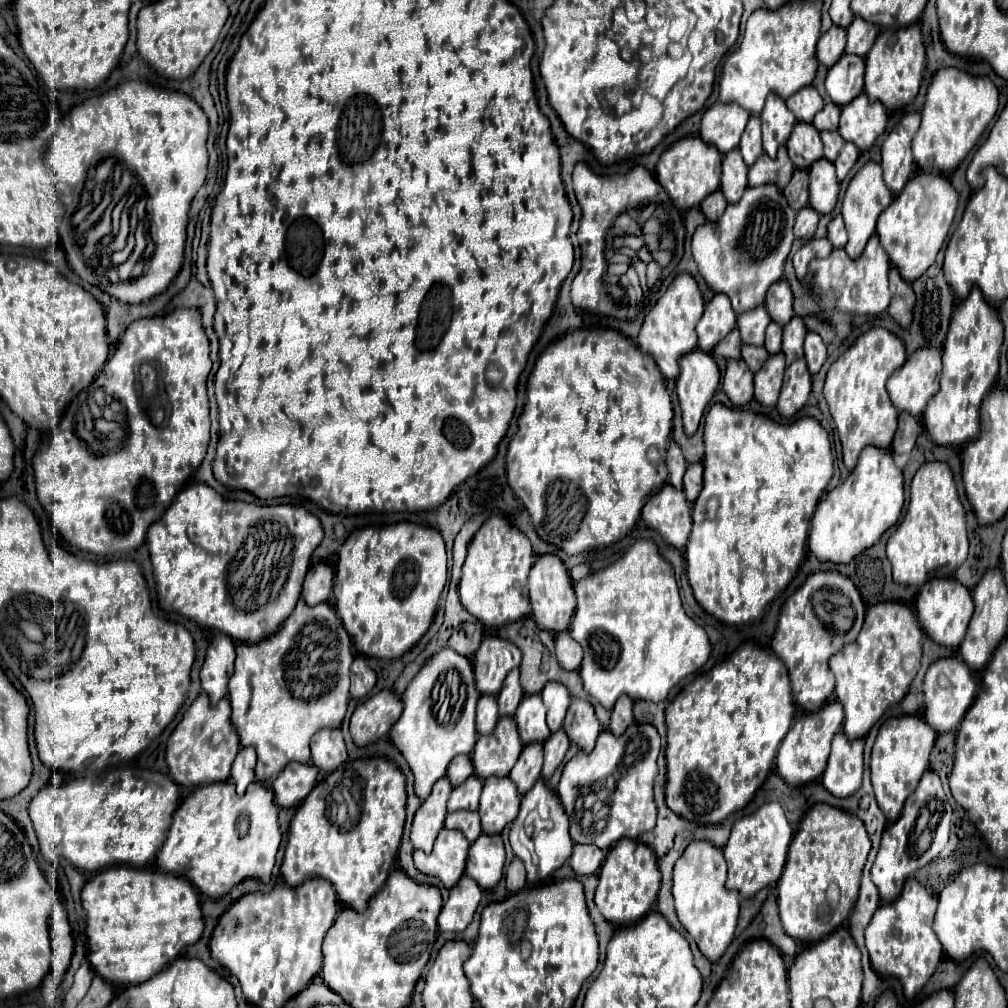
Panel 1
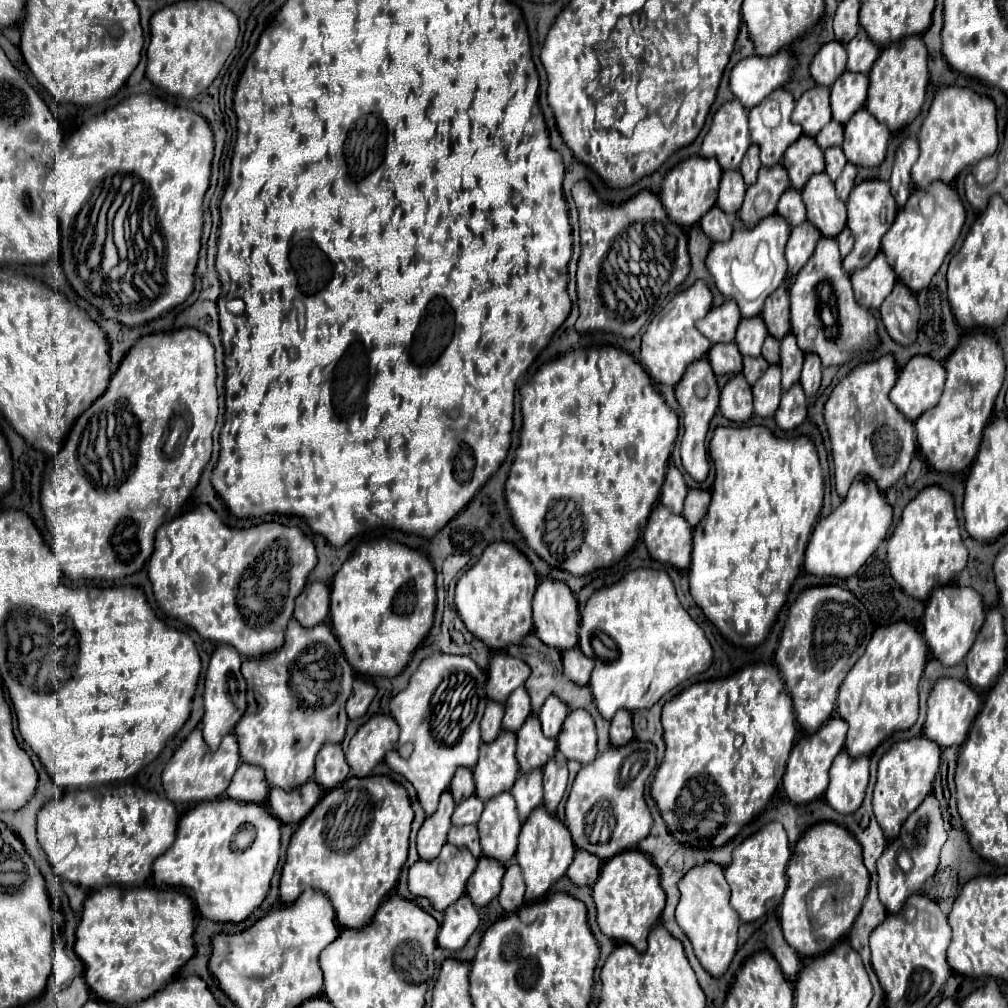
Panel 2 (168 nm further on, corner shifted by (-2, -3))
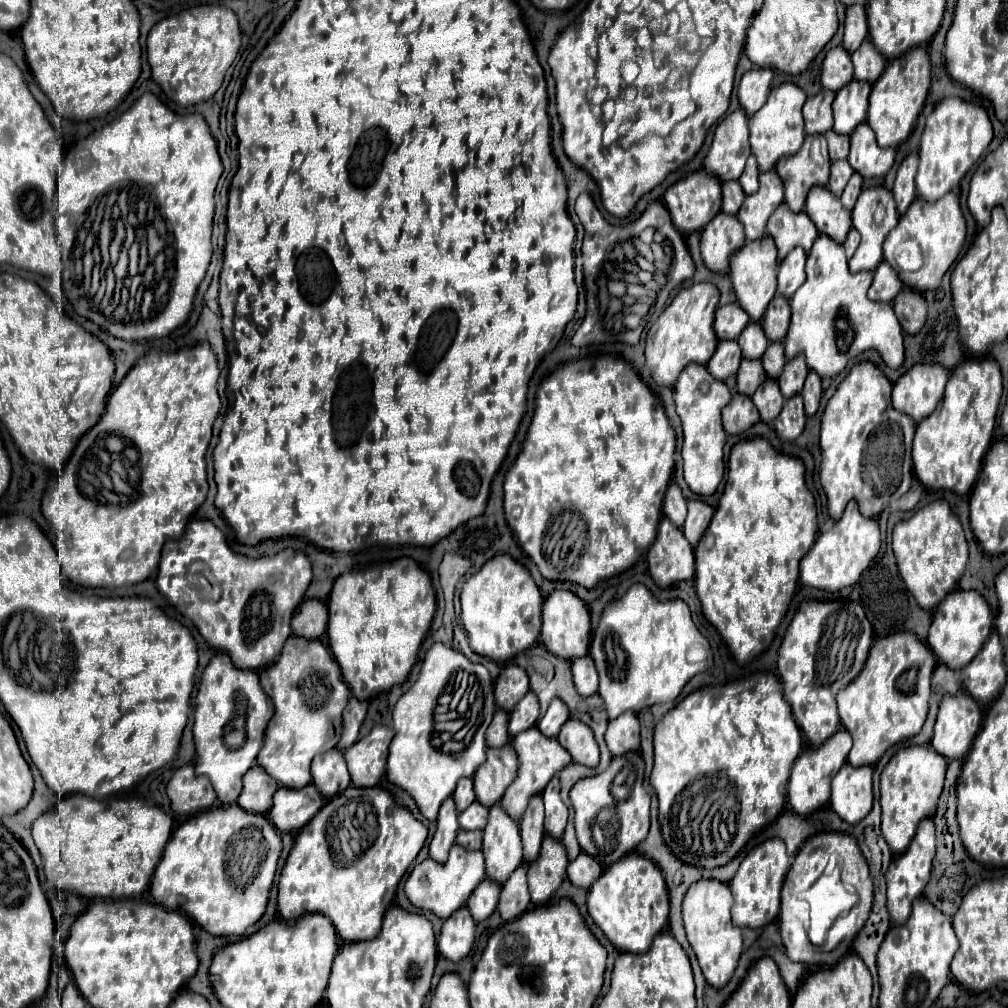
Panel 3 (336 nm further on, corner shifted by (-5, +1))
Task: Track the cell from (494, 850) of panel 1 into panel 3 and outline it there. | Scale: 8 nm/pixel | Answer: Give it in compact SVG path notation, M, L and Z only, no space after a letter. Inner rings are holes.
M485 878L485 880L475 888L475 892L469 896L467 908L471 910L471 916L475 916L477 922L489 918L491 912L497 908L499 892L501 892L501 886L495 884L493 880Z

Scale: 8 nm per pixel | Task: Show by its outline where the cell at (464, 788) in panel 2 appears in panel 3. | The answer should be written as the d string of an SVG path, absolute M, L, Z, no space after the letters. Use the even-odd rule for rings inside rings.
M461 778L457 782L457 788L453 792L453 798L457 802L457 810L463 812L463 808L467 808L473 800L475 800L475 790L473 790L473 780L471 778Z

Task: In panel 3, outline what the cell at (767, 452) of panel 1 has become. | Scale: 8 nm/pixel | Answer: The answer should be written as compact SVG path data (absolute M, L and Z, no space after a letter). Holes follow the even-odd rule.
M763 436L741 440L731 448L727 484L715 516L695 548L695 590L705 618L719 630L737 662L745 664L769 648L799 580L799 562L817 536L815 498L805 482L805 464L777 452Z

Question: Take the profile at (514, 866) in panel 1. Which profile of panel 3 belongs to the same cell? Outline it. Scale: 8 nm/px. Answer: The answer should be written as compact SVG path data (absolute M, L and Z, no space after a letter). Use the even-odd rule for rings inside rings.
M521 864L509 880L501 886L501 900L499 900L499 912L501 920L509 922L517 916L521 916L529 908L529 892L527 892L527 876L525 866Z

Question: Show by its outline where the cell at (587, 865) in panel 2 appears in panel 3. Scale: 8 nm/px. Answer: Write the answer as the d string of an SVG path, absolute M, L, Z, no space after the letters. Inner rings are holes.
M581 852L567 868L569 880L579 888L589 888L601 876L601 872L601 864L587 852Z

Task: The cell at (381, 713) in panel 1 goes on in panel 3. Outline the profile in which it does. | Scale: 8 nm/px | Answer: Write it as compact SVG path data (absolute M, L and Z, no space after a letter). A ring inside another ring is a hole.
M375 726L365 738L345 750L353 786L377 786L379 778L385 774L387 748L393 736L395 732L391 728Z

